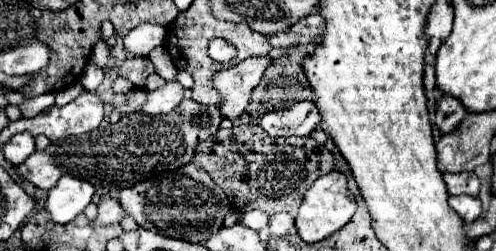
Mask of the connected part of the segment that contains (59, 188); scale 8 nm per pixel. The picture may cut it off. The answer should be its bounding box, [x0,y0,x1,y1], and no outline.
[45,175,95,223]

